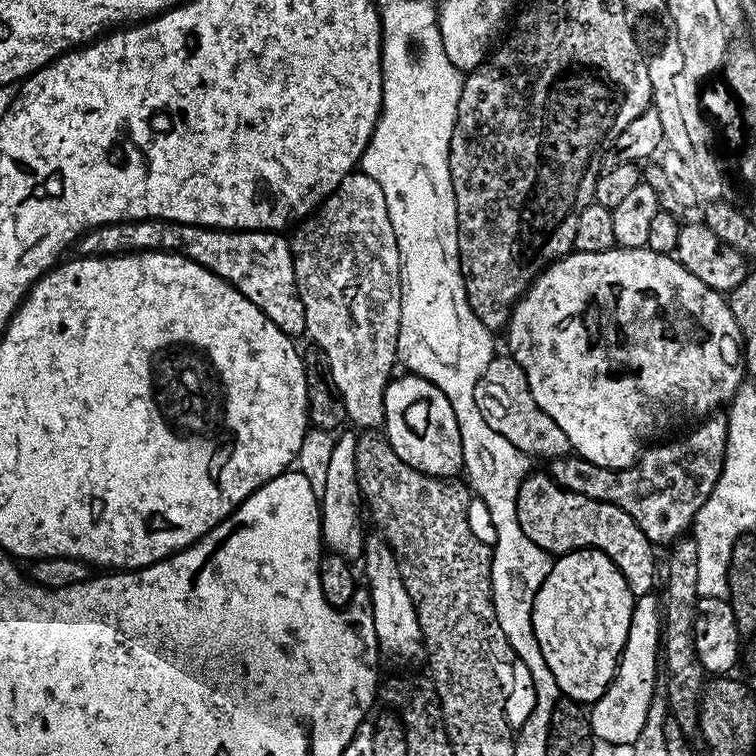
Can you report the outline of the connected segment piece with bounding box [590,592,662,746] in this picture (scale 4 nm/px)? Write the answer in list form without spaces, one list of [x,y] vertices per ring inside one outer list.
[[[648,593],[633,601],[630,631],[626,646],[618,658],[616,676],[602,698],[591,705],[590,723],[592,734],[597,741],[605,740],[608,744],[635,745],[642,726],[650,710],[652,697],[657,693],[656,668],[658,672],[658,653],[662,642],[662,608],[659,597]]]

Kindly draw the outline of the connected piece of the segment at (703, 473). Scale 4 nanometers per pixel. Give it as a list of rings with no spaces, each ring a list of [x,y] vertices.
[[[712,414],[697,424],[700,425],[681,440],[645,447],[628,468],[603,468],[578,455],[569,454],[551,461],[550,475],[553,482],[569,488],[571,492],[586,494],[586,498],[610,502],[618,506],[618,510],[626,510],[652,545],[671,545],[672,541],[691,529],[692,520],[714,490],[723,466],[727,415]]]

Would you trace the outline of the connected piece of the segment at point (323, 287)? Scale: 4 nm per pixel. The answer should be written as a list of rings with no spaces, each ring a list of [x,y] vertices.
[[[353,171],[312,215],[295,225],[294,231],[290,236],[294,278],[306,314],[307,335],[312,335],[311,343],[321,348],[328,359],[336,392],[344,403],[345,417],[353,420],[357,429],[379,429],[384,422],[384,391],[393,379],[392,367],[398,364],[396,347],[402,318],[398,238],[390,222],[386,194],[382,194],[382,186],[374,178]]]

